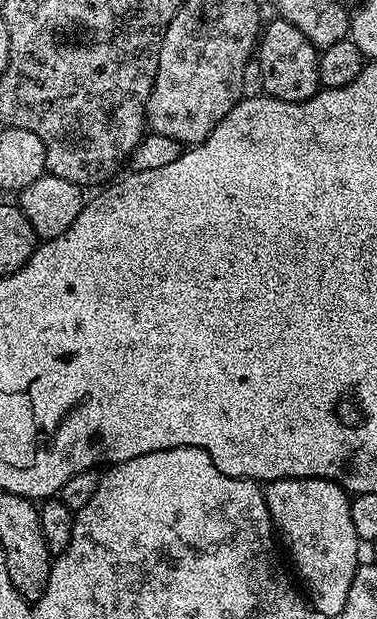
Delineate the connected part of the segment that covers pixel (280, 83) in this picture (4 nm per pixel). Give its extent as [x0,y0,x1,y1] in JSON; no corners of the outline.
[258,18,321,103]

